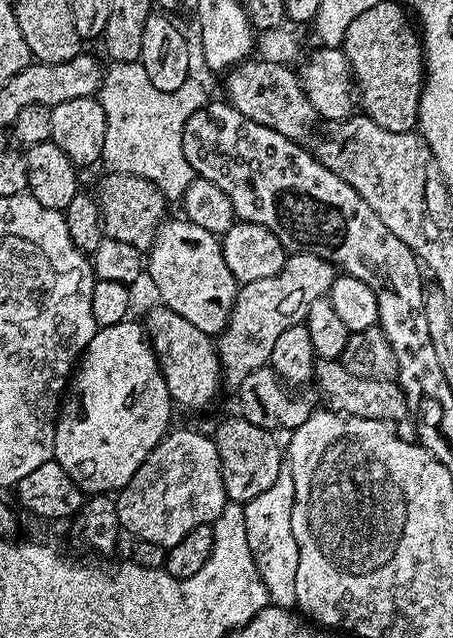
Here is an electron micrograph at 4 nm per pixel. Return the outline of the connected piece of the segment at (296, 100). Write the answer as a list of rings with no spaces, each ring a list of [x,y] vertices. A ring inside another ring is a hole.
[[[249,58],[230,68],[225,77],[228,103],[239,110],[239,114],[251,118],[251,122],[259,122],[259,126],[267,126],[283,134],[288,140],[301,142],[308,134],[309,127],[318,123],[317,111],[313,109],[303,90],[300,75],[288,64]]]

